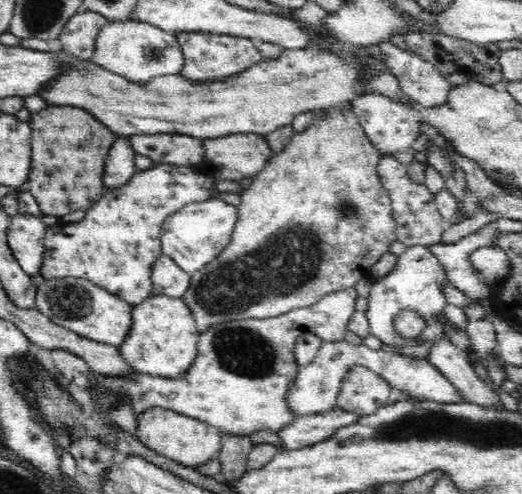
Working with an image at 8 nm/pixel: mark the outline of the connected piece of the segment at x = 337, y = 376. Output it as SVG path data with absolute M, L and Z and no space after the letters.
M346 340L323 342L311 363L299 366L292 382L289 382L285 401L287 409L295 418L307 415L329 413L336 408L338 395L347 371L353 367L366 367L385 379L393 388L404 391L409 398L433 400L439 403L465 401L465 396L431 362L425 358L415 358L399 352L385 352L367 347L365 344L352 345Z

